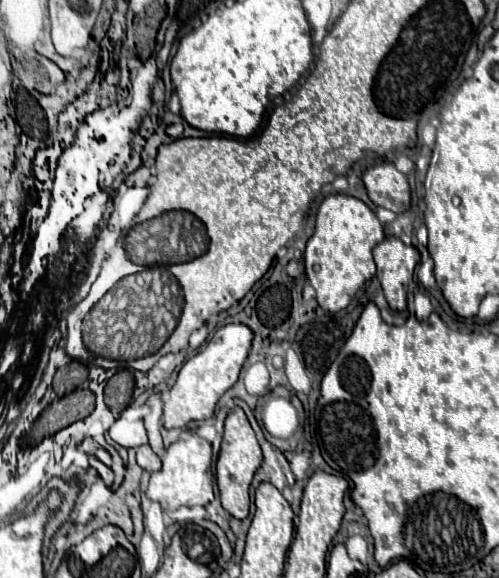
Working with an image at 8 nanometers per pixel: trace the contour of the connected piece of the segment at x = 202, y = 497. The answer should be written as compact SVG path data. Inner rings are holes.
M199 436L173 442L165 452L163 468L151 474L147 498L159 502L167 512L177 510L179 506L207 506L213 500L211 458L211 444Z

